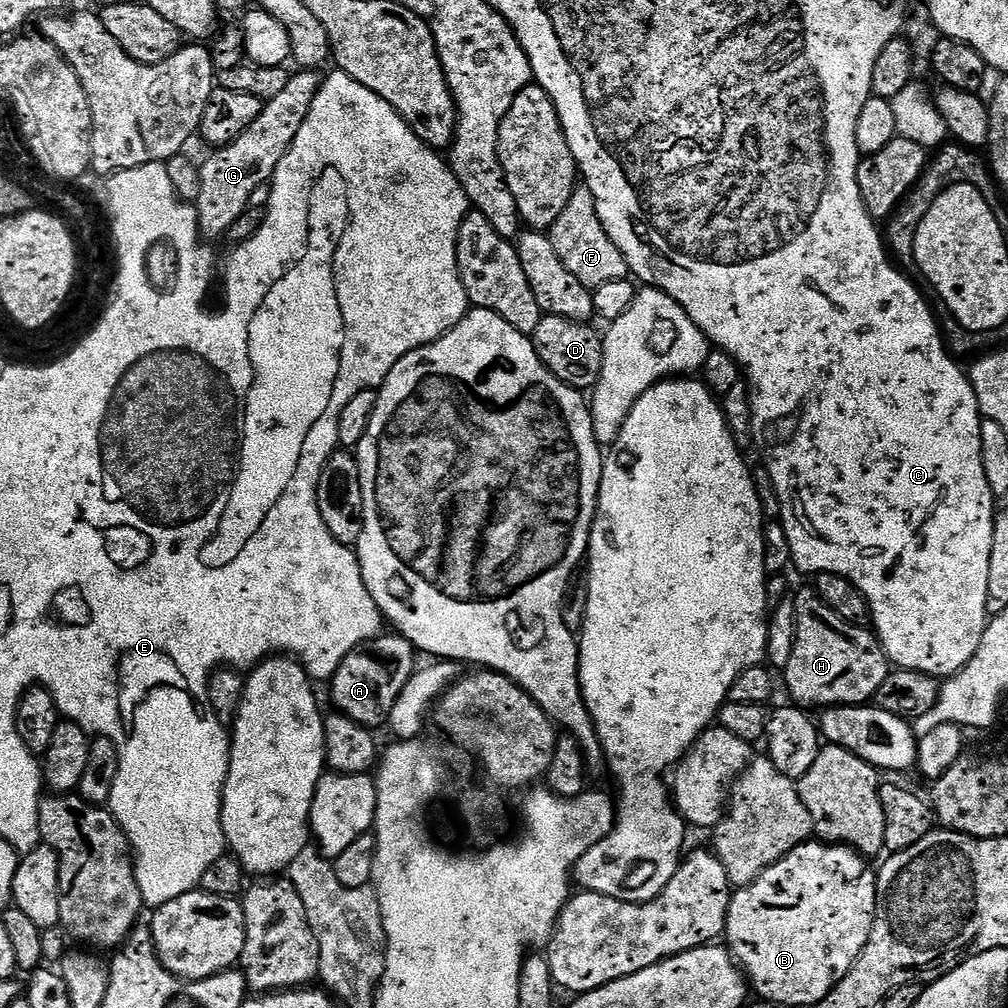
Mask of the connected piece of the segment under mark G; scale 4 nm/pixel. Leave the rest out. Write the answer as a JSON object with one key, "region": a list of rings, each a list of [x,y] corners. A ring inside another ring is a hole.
{"region":[[[296,70],[292,72],[290,82],[286,82],[283,90],[266,101],[262,114],[238,134],[234,142],[225,148],[215,149],[200,164],[202,174],[202,194],[194,202],[196,222],[200,225],[200,234],[205,241],[216,240],[224,236],[249,211],[250,194],[258,186],[269,183],[276,172],[278,162],[290,150],[294,138],[298,138],[298,130],[302,130],[302,122],[306,122],[306,114],[310,114],[310,106],[320,93],[322,76],[316,70]]]}

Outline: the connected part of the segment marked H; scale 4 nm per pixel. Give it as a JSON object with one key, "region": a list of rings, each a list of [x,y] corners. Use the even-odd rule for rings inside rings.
{"region":[[[808,586],[802,589],[800,593],[795,593],[794,599],[796,602],[794,654],[790,654],[790,662],[782,670],[784,684],[788,687],[789,694],[793,696],[792,700],[808,710],[836,708],[839,704],[867,705],[875,697],[878,686],[886,682],[890,671],[890,661],[884,653],[884,647],[876,639],[875,631],[871,627],[851,624],[838,618],[838,614],[834,614],[834,610],[830,610],[830,606],[822,602],[815,587]]]}

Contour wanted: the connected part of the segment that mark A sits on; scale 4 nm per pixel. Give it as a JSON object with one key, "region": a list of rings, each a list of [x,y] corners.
{"region":[[[381,634],[367,640],[362,647],[351,652],[338,666],[333,674],[332,708],[346,718],[354,718],[364,728],[382,729],[390,718],[390,710],[394,710],[394,702],[398,702],[398,694],[402,694],[402,686],[410,682],[413,672],[418,667],[417,649],[412,647],[404,636],[399,634]]]}

